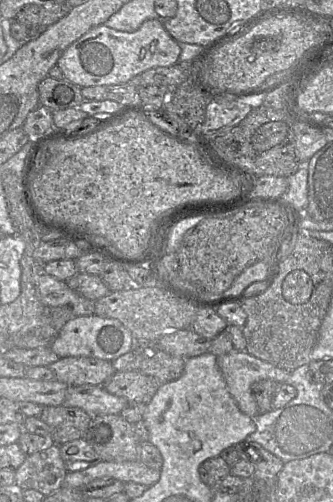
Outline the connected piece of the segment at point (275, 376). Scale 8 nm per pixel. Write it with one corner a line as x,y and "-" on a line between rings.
246,350
218,356
217,365
239,409
252,418
259,415
252,385
262,379
285,383
292,372
260,360

